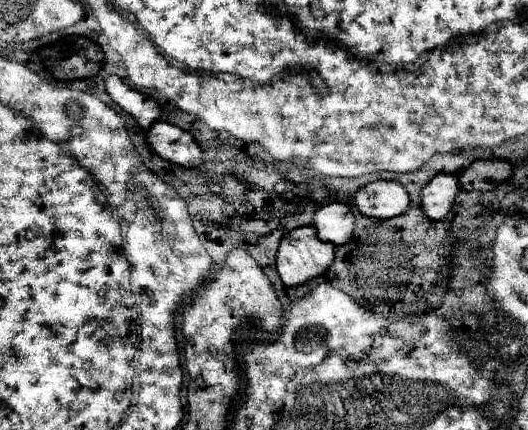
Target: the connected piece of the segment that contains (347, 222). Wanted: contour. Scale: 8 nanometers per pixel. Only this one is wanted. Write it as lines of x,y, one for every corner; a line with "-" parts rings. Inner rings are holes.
327,204
315,212
313,226
317,228
317,236
323,242
343,246
349,242
353,234
353,212
347,204

